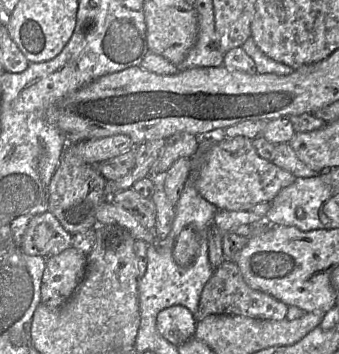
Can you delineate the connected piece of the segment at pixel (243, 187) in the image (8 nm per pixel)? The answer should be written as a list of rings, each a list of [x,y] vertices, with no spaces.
[[[246,137],[223,138],[206,149],[198,160],[194,185],[199,194],[218,210],[237,211],[272,199],[296,180],[292,173],[260,157],[253,140]]]

